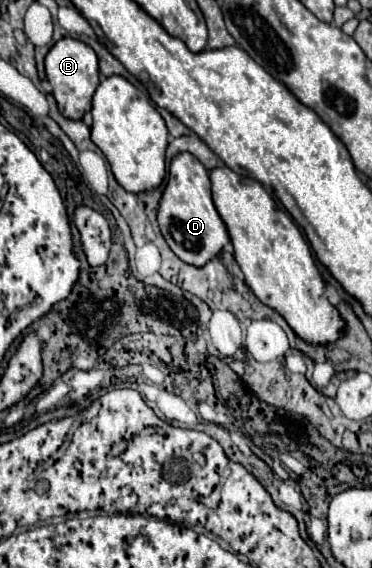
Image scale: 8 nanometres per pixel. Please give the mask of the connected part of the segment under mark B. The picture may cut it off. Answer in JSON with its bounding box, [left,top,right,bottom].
[45,36,99,120]

